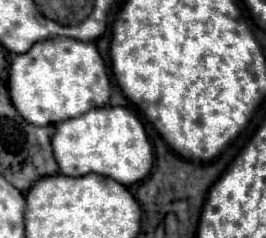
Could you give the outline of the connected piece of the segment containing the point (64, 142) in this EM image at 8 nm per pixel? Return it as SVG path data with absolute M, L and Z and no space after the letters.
M97 107L79 117L57 123L53 135L53 155L59 171L69 177L99 173L115 179L121 185L143 181L153 165L153 147L147 133L133 111L127 107Z

